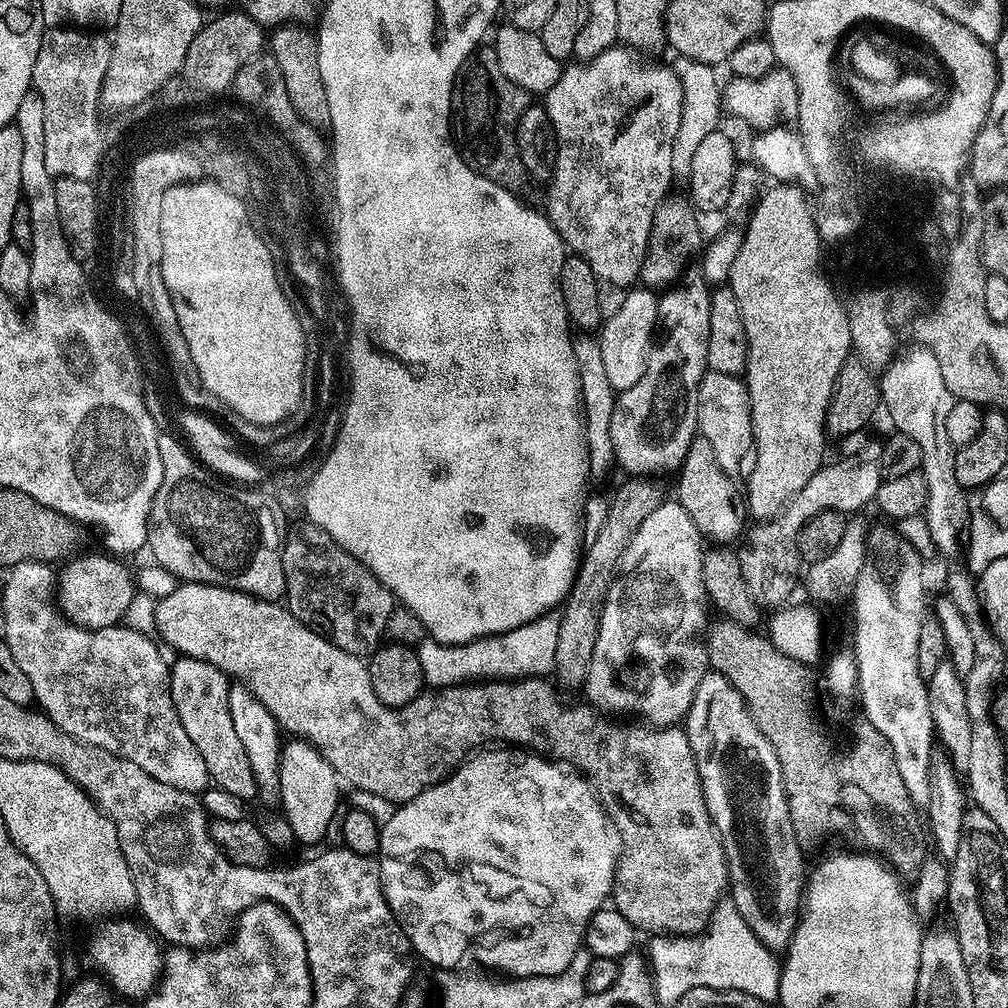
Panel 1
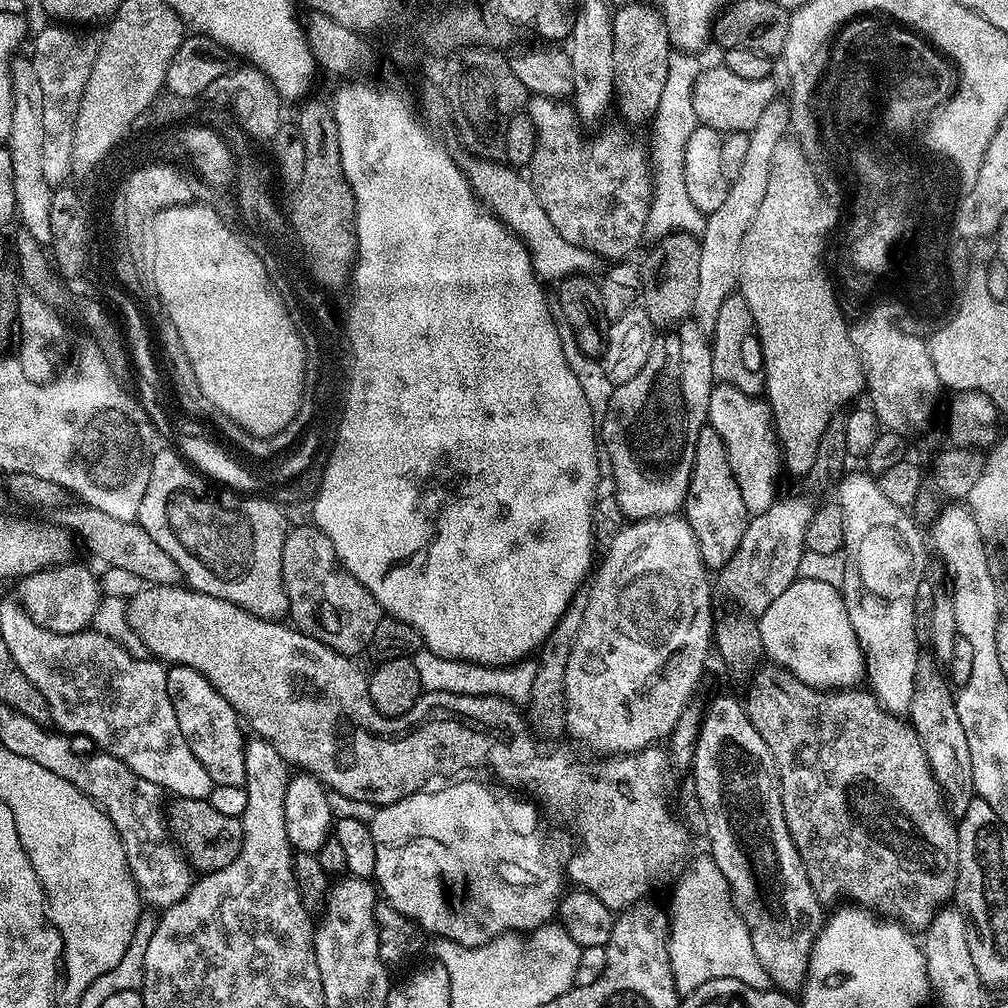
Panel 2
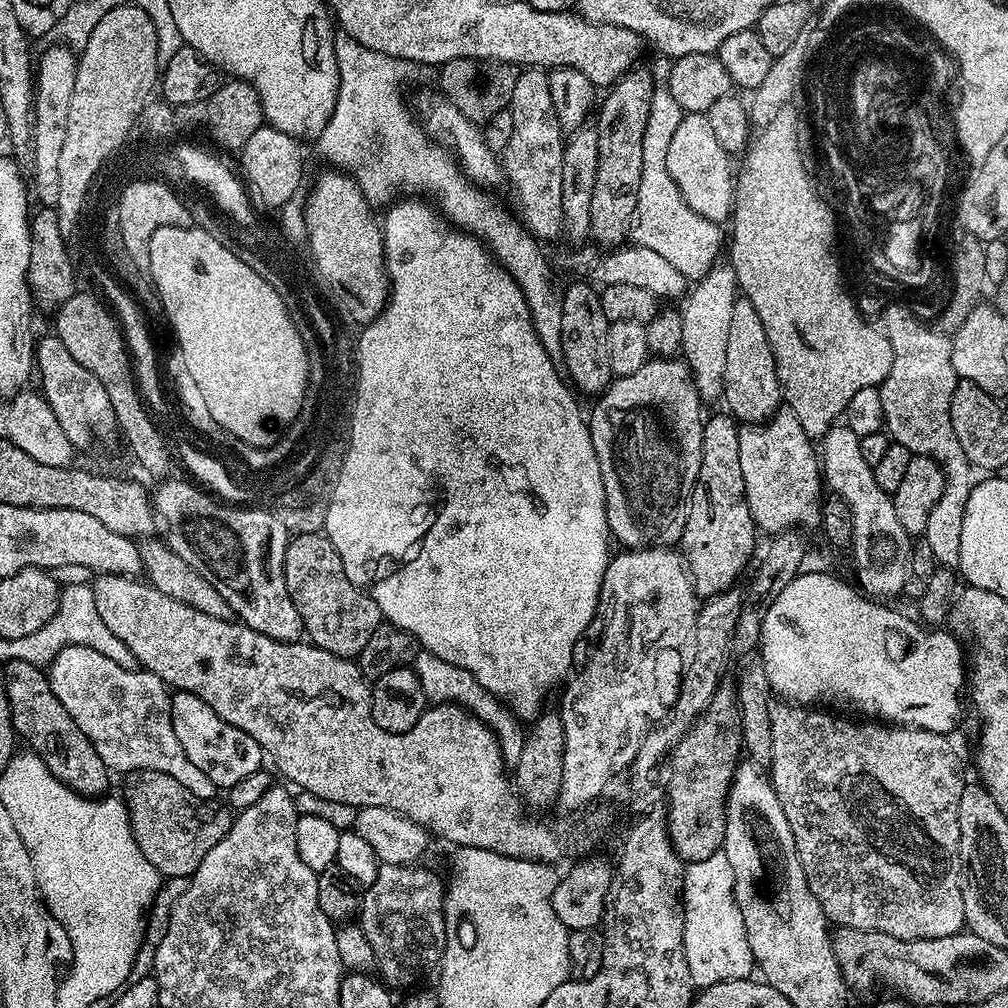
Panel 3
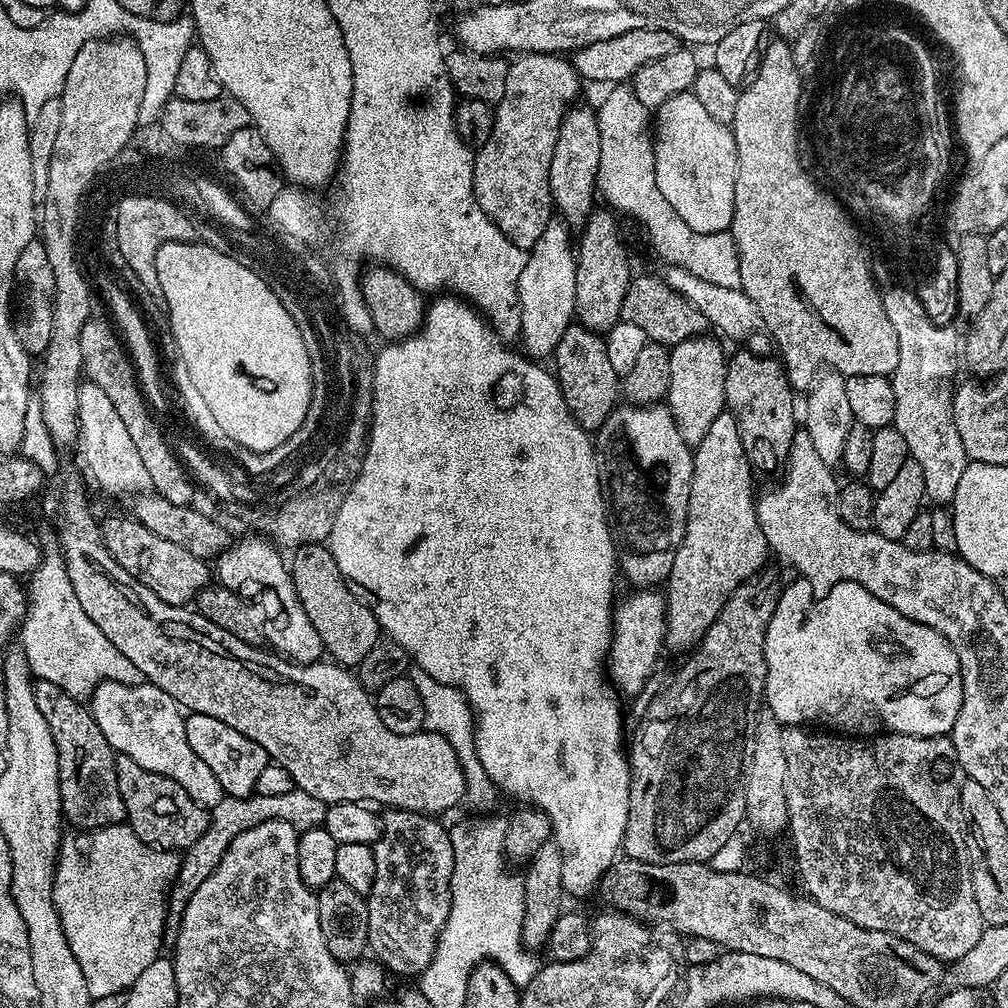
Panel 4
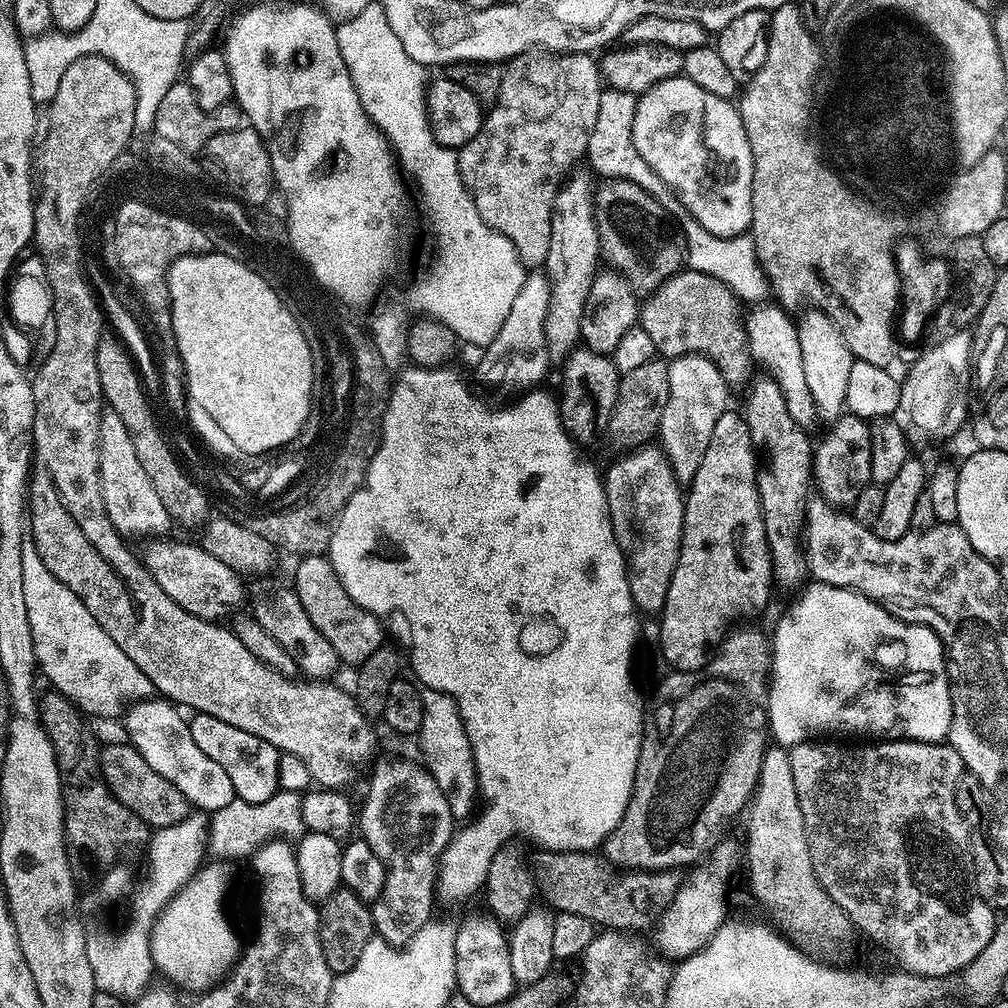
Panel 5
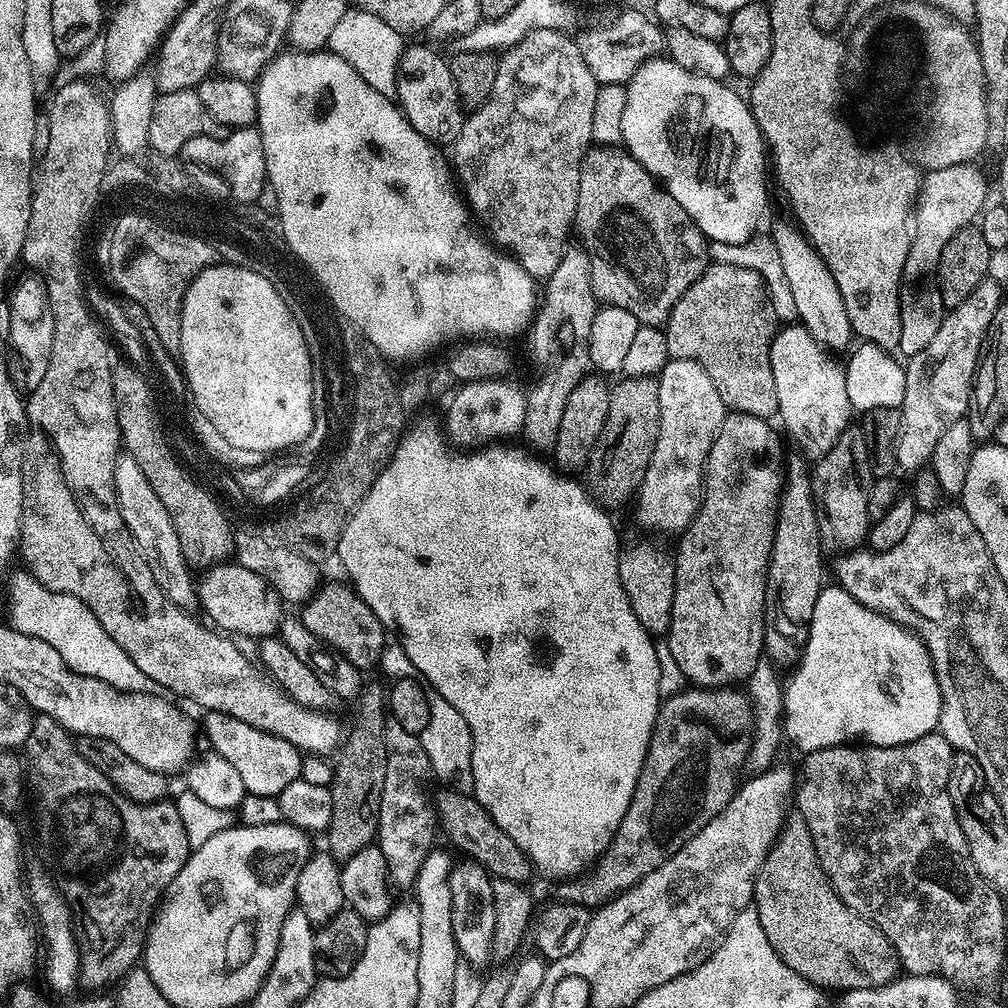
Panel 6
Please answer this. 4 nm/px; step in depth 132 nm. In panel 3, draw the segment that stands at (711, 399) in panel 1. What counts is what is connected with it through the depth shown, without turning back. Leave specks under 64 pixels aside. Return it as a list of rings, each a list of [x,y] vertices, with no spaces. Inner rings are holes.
[[[781,407],[771,420],[741,427],[739,431],[738,462],[742,462],[746,502],[757,529],[775,534],[815,521],[822,507],[822,465],[813,437],[802,430],[802,422],[798,422],[794,410]]]

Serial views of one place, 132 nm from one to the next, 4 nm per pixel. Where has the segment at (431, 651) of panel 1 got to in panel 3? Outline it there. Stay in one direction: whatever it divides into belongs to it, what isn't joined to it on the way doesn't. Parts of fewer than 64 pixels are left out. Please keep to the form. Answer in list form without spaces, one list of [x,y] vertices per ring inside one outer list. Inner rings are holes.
[[[423,650],[416,656],[414,667],[429,702],[433,705],[456,704],[467,712],[471,712],[491,727],[496,739],[500,741],[500,750],[505,757],[519,756],[524,745],[522,728],[520,732],[521,723],[512,709],[503,704],[494,694],[490,694],[490,690],[486,690],[486,686],[482,686],[482,682],[478,682],[478,678],[470,674],[470,670],[462,670],[462,666],[454,666],[454,662],[442,662],[442,658]]]

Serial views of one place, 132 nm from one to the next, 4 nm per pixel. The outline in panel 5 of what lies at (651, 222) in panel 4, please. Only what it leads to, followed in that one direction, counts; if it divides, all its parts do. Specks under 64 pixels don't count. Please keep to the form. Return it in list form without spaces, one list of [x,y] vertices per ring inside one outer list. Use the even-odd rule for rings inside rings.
[[[605,87],[601,91],[600,101],[598,102],[598,119],[594,122],[594,130],[590,130],[586,164],[593,173],[602,174],[601,177],[621,178],[642,186],[642,190],[650,193],[664,208],[672,210],[678,204],[675,192],[669,188],[666,182],[662,182],[662,178],[658,178],[658,174],[654,174],[654,170],[650,170],[646,158],[642,158],[642,154],[638,154],[638,146],[634,146],[634,110],[636,109],[637,99],[637,93],[627,92],[626,90]],[[685,215],[682,234],[686,243],[686,264],[691,271],[710,274],[727,284],[741,301],[749,305],[760,306],[770,296],[770,279],[760,263],[760,255],[756,251],[756,242],[751,235],[743,236],[715,236],[710,230],[696,221],[695,218]]]

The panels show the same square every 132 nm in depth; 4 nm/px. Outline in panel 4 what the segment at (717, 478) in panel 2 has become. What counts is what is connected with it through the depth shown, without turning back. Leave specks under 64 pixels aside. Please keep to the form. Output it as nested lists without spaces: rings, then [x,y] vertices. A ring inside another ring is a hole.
[[[720,412],[692,454],[686,530],[666,581],[668,619],[664,625],[664,642],[669,653],[695,649],[733,590],[761,571],[765,567],[764,559],[770,556],[762,526],[758,526],[758,496],[755,491],[752,493],[751,462],[738,422],[731,412]]]

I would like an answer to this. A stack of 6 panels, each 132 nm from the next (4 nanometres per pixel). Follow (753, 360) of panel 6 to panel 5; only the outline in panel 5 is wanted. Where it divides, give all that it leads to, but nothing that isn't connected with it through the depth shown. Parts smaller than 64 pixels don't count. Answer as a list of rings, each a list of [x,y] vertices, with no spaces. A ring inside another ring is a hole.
[[[681,270],[645,300],[648,301],[643,301],[638,324],[650,334],[661,357],[705,356],[718,366],[732,390],[753,379],[746,316],[740,313],[742,304],[736,293],[723,281],[710,274]]]

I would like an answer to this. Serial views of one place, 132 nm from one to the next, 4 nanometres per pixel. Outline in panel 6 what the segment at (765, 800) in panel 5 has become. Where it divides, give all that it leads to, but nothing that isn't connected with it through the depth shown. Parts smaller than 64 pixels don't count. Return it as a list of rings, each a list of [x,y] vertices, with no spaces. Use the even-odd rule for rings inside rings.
[[[799,814],[789,815],[775,846],[766,854],[756,876],[752,899],[770,946],[774,946],[782,962],[786,962],[794,974],[802,974],[815,988],[836,988],[840,992],[849,992],[851,988],[881,988],[901,975],[900,959],[886,934],[864,916],[850,910],[828,881],[816,857],[814,838],[810,838],[810,830]]]

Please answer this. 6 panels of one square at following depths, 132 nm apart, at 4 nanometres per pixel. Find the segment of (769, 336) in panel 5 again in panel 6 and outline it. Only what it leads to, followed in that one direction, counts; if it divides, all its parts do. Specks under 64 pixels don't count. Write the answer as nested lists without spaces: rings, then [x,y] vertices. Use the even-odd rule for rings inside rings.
[[[784,326],[777,331],[775,339],[772,340],[770,362],[774,370],[774,384],[776,386],[776,397],[780,407],[779,419],[784,419],[783,431],[796,439],[796,444],[805,452],[805,457],[819,458],[825,456],[838,442],[840,435],[850,427],[851,416],[854,409],[848,391],[846,390],[846,374],[841,361],[836,361],[831,351],[819,341],[814,339],[802,326]]]

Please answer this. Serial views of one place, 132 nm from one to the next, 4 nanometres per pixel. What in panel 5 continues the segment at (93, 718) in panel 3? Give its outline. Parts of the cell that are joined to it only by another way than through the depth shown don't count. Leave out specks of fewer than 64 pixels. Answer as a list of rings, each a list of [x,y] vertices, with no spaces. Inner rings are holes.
[[[150,698],[139,704],[131,705],[123,717],[124,724],[128,727],[127,739],[132,747],[150,762],[150,767],[158,770],[188,799],[193,809],[205,814],[222,810],[226,802],[236,799],[234,786],[230,786],[230,777],[218,762],[206,758],[202,749],[194,742],[188,729],[188,720],[185,713],[177,705],[164,698]]]

